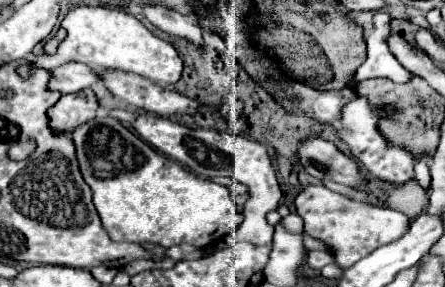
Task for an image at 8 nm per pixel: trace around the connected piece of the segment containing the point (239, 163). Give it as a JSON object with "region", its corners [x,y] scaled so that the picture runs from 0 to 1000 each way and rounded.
{"region":[[[308,397],[294,425],[299,453],[312,467],[317,488],[339,502],[353,530],[375,537],[380,551],[416,571],[438,606],[456,620],[483,620],[483,613],[519,613],[537,641],[551,641],[560,655],[560,697],[546,732],[546,780],[528,808],[537,836],[564,843],[573,857],[609,857],[613,850],[613,794],[600,780],[596,753],[609,732],[622,732],[622,711],[631,697],[631,662],[622,634],[618,585],[609,571],[609,551],[600,537],[600,516],[582,495],[555,488],[546,474],[528,474],[515,460],[488,460],[488,453],[461,453],[461,446],[420,446],[407,439],[380,411],[362,411],[348,397]]]}

